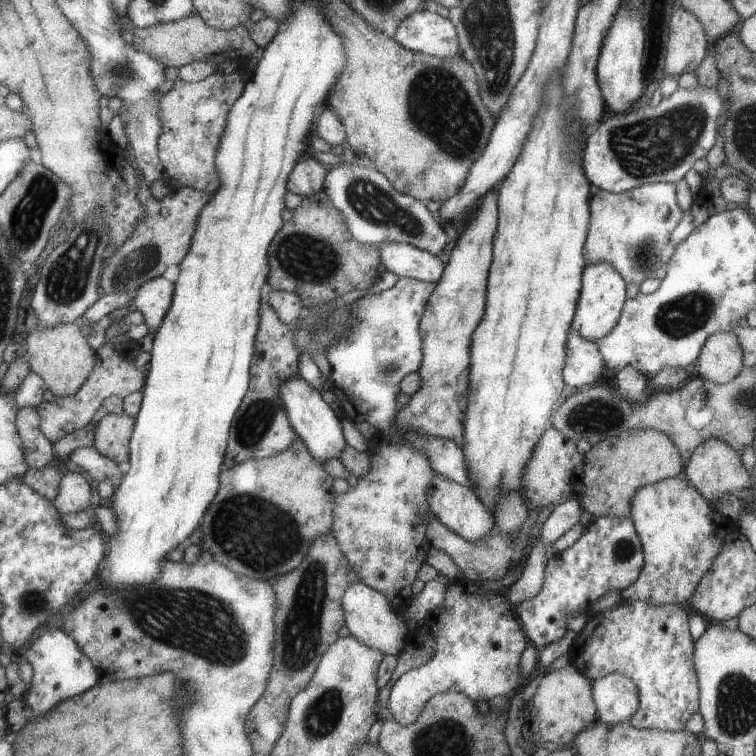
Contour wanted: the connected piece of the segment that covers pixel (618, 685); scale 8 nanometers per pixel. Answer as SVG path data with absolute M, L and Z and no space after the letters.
M613 671L590 680L597 720L611 725L625 722L638 708L638 687L624 674Z

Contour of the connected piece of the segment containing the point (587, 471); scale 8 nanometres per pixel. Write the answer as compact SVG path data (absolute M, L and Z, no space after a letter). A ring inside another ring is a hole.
M631 429L604 437L584 454L584 471L579 494L580 506L591 516L610 514L630 518L630 500L640 486L671 478L681 470L683 462L673 440L655 429Z

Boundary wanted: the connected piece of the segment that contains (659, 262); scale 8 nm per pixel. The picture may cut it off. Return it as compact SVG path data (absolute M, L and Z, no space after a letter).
M649 183L639 185L622 193L610 193L607 191L597 191L590 196L590 222L586 234L583 252L587 265L597 265L598 263L609 263L627 284L641 285L646 278L654 278L660 281L666 276L666 270L674 254L675 246L671 242L671 234L677 228L681 216L673 216L677 212L675 206L675 183Z

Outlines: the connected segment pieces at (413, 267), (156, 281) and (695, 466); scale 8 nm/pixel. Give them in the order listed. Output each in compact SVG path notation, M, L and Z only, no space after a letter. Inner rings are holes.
M407 243L379 244L380 262L398 277L409 277L425 282L438 282L445 264L435 255Z
M163 276L152 278L139 285L134 291L130 305L142 314L144 324L153 332L161 325L162 318L170 308L170 298L174 294L174 283Z
M713 436L703 441L693 450L686 461L684 477L702 494L707 502L719 498L725 492L735 492L741 488L751 487L753 484L753 482L749 482L749 476L739 460L739 452L734 447L729 446L724 437Z

